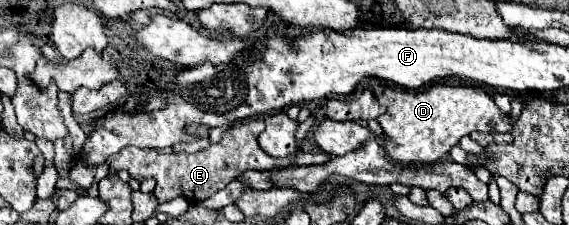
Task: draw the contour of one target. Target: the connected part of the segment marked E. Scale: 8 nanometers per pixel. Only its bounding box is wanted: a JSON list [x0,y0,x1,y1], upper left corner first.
[106,118,322,202]

